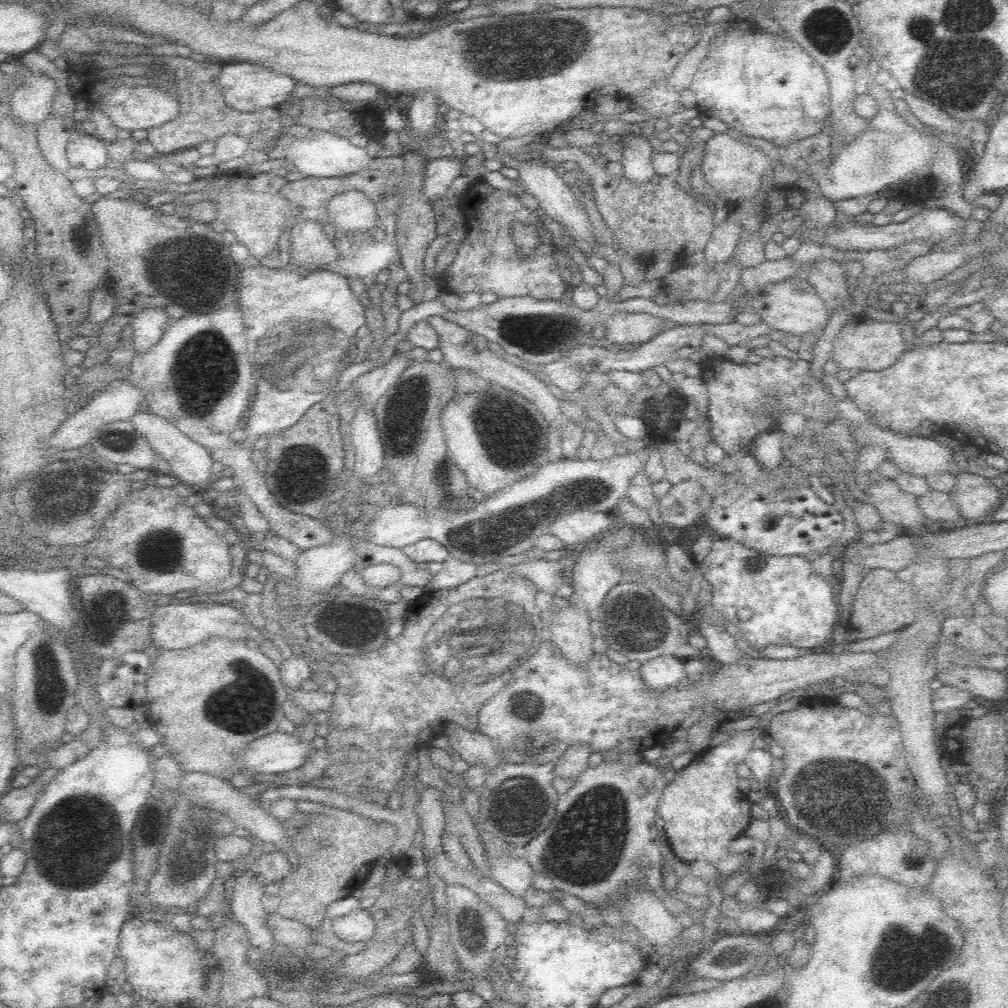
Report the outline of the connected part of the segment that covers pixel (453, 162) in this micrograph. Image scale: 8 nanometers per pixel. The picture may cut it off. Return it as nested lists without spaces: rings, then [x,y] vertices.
[[[458,152],[450,158],[429,160],[426,179],[424,180],[424,193],[432,202],[439,197],[453,198],[450,186],[458,176],[462,175],[464,156],[464,154]]]

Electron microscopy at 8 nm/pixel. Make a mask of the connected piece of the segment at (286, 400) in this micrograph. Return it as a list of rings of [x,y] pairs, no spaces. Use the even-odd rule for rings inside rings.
[[[258,265],[240,272],[240,306],[246,320],[247,356],[258,382],[258,394],[254,396],[243,428],[249,433],[246,440],[254,442],[259,437],[267,437],[262,436],[264,432],[294,426],[310,406],[335,392],[342,370],[356,361],[357,350],[363,345],[358,341],[358,328],[366,325],[367,309],[361,299],[354,296],[351,282],[332,270],[288,270]]]

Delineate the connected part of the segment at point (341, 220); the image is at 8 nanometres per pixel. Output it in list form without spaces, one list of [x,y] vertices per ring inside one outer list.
[[[349,191],[328,202],[331,222],[342,231],[358,231],[373,227],[377,209],[363,192]]]

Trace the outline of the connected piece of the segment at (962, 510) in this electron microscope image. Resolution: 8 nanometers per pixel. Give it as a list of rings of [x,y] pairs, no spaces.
[[[962,471],[955,476],[954,486],[949,493],[957,504],[960,516],[965,519],[987,520],[988,514],[1001,501],[998,490],[993,479]]]

